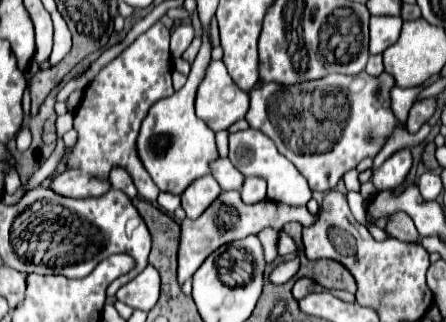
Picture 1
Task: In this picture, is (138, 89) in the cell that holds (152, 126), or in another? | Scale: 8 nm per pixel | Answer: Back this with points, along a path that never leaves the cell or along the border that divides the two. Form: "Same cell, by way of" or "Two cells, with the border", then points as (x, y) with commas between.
Two cells, with the border (142, 165), (136, 148), (142, 122), (154, 104), (157, 104), (164, 98), (169, 98), (175, 92)

